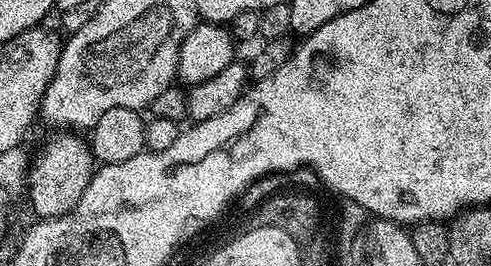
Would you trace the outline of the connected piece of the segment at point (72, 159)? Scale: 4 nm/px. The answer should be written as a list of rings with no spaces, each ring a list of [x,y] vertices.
[[[59,131],[49,138],[45,147],[40,151],[36,161],[27,173],[27,187],[29,183],[29,203],[40,220],[57,218],[67,214],[77,205],[85,187],[91,181],[95,170],[95,160],[91,156],[88,142],[71,131]]]

